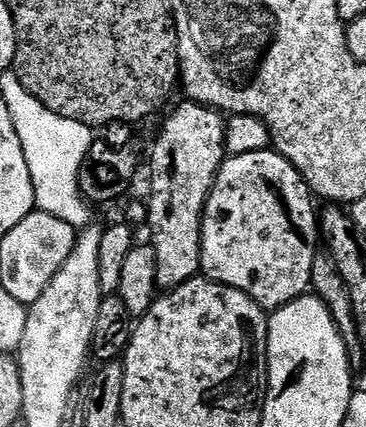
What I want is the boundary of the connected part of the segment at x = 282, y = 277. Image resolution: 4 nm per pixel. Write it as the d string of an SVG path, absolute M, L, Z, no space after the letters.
M272 148L251 151L243 155L229 155L221 162L221 169L213 179L213 189L205 204L205 214L201 217L201 273L210 281L218 281L220 285L235 287L246 293L252 301L259 303L266 311L282 309L287 303L291 303L296 297L304 297L310 292L313 284L311 267L315 263L319 252L319 213L313 210L314 194L309 192L309 185L299 175L296 167Z

